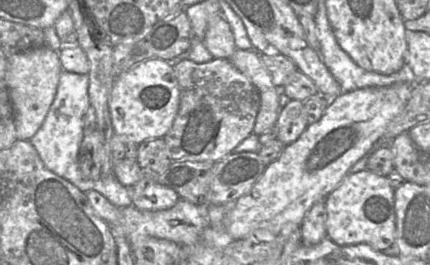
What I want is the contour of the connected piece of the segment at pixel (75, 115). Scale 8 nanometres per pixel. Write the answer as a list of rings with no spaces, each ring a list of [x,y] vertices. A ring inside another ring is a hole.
[[[62,70],[57,92],[46,118],[29,142],[49,171],[67,180],[81,192],[86,193],[90,190],[94,190],[103,195],[114,206],[130,206],[131,199],[128,195],[127,188],[121,185],[113,174],[107,176],[101,175],[97,180],[89,180],[81,175],[78,168],[77,153],[83,136],[85,135],[83,132],[83,120],[90,106],[88,87],[88,74],[77,74]]]

